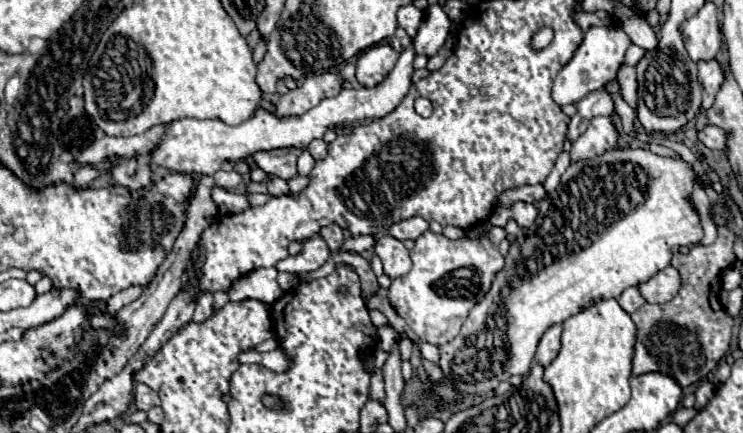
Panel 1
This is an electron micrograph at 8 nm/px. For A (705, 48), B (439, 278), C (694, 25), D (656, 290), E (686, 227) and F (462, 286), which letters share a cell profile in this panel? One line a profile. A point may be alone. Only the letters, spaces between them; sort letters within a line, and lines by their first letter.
A C
B F
D
E

